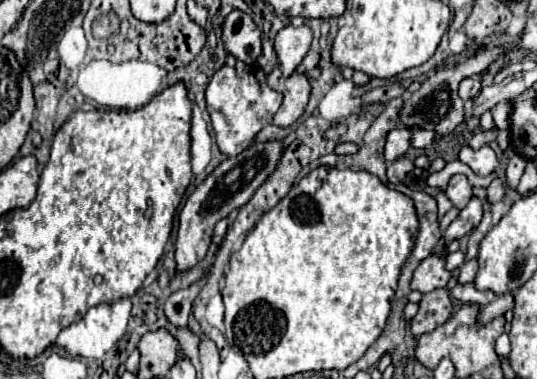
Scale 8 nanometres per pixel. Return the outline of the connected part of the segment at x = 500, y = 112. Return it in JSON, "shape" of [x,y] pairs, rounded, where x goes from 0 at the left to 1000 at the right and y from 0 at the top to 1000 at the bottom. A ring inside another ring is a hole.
{"shape":[[[931,269],[924,274],[912,296],[920,306],[920,327],[931,338],[931,343],[946,343],[950,338],[950,290],[953,290],[953,274],[950,269]]]}

